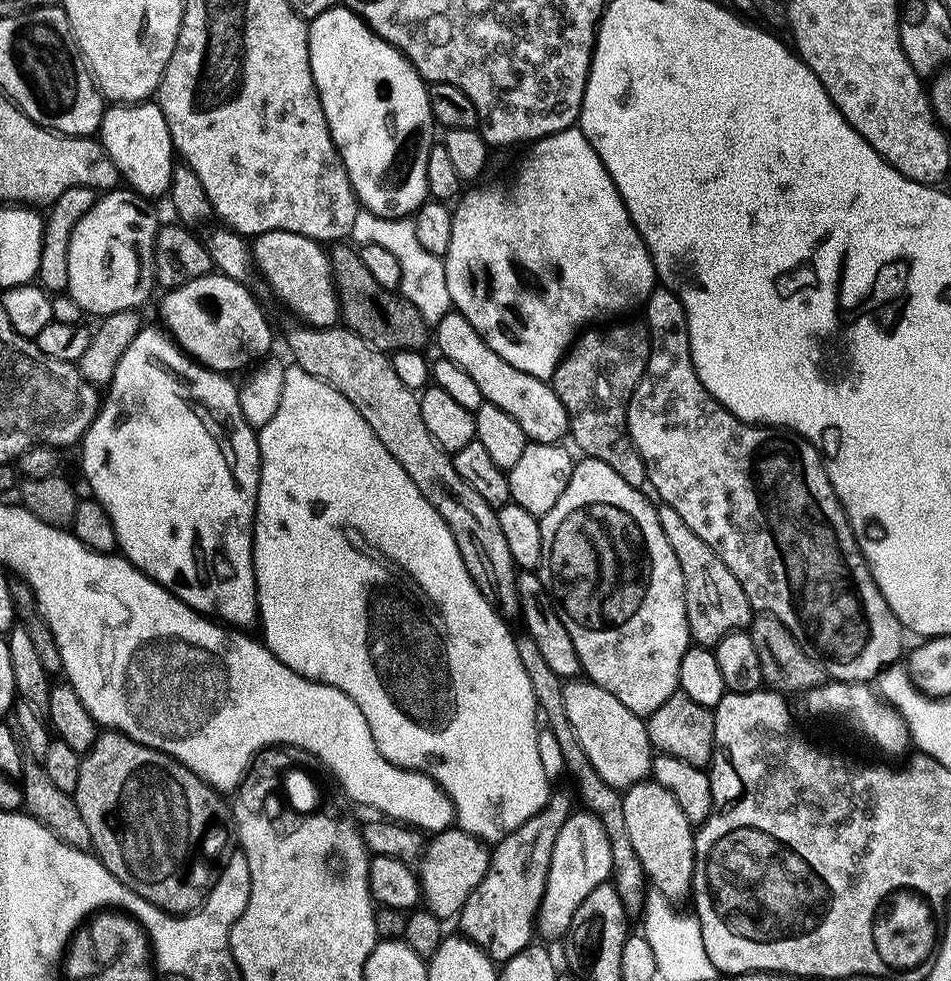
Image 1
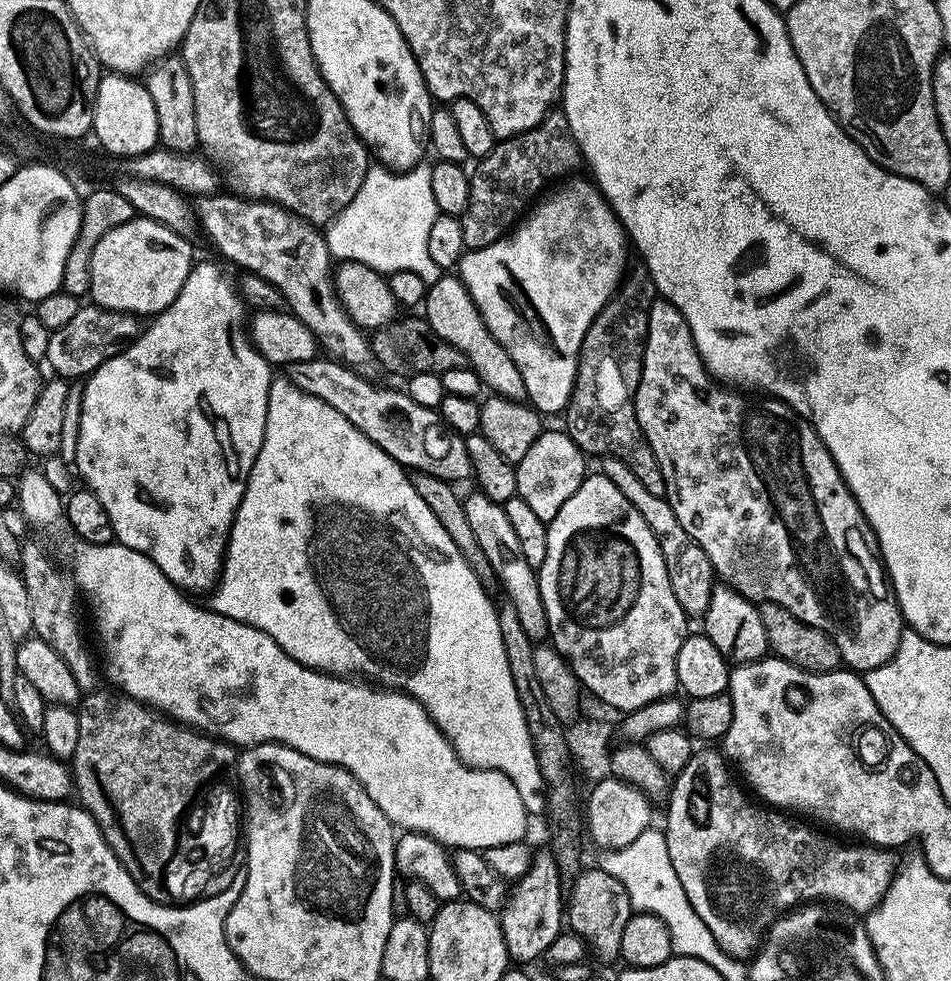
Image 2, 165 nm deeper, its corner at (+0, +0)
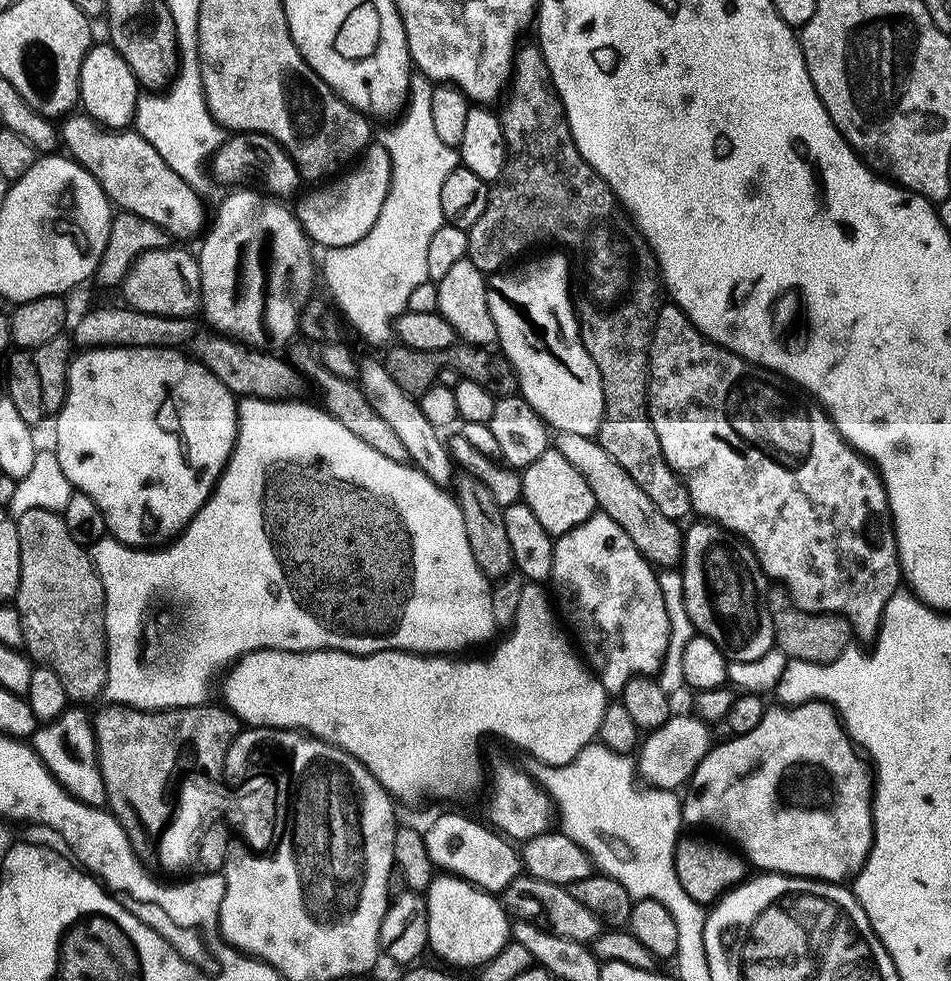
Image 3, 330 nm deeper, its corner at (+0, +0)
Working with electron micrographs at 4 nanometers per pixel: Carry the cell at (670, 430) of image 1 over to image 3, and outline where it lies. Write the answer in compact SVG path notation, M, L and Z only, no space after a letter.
M668 302L660 309L656 328L652 331L652 349L648 355L648 413L654 426L654 434L658 434L658 442L662 442L662 454L666 462L690 490L693 513L701 521L718 524L727 532L745 540L755 550L758 562L768 575L769 581L784 587L792 595L793 602L802 610L822 612L829 616L844 616L850 622L857 641L875 641L880 634L886 606L890 606L890 598L894 598L894 594L902 588L896 526L892 523L890 502L880 473L876 471L872 461L860 455L844 441L836 423L828 419L827 412L783 376L769 372L759 364L751 364L748 360L735 356L721 344L707 340L681 308Z

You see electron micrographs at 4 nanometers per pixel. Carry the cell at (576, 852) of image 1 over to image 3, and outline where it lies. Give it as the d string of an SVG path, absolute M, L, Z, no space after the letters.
M673 715L666 726L651 733L638 750L638 776L649 788L680 790L691 781L701 762L708 757L714 747L713 729L699 716Z

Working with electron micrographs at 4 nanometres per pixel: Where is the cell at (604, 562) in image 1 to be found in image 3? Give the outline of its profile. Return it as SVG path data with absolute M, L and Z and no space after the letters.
M603 514L591 516L582 526L578 526L570 534L559 537L556 540L554 574L550 581L550 588L554 593L554 600L558 605L559 615L566 621L571 635L575 637L578 644L578 639L580 639L581 645L579 644L579 647L582 649L583 659L588 667L600 677L600 685L610 694L624 693L630 681L639 676L655 677L657 675L656 671L663 666L664 659L668 656L668 647L672 644L672 616L668 613L668 600L664 597L664 588L660 585L660 580L656 575L658 575L657 569L649 564L648 559L637 550L634 542L630 542L630 534L626 534L626 530L622 530L622 526L618 526L618 522L614 522L614 518L609 516Z

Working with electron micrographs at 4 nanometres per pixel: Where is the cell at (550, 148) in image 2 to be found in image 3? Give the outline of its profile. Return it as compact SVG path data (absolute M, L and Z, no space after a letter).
M535 43L527 44L516 53L512 82L503 101L504 112L499 113L506 134L508 161L500 179L491 185L486 212L468 230L470 250L467 260L474 262L474 266L485 274L500 274L509 267L508 260L526 255L539 244L560 239L569 248L567 251L571 259L584 267L584 297L578 300L580 337L590 358L594 358L594 366L598 366L598 374L602 374L604 421L598 437L600 444L606 454L610 454L610 458L614 458L614 462L618 462L618 466L622 466L622 470L626 470L626 474L630 474L630 478L642 486L650 502L654 502L654 506L658 506L666 518L684 522L687 516L693 515L690 490L666 462L662 442L658 442L658 434L654 434L648 413L648 355L652 349L652 331L656 328L656 319L666 303L660 263L656 261L652 247L636 223L624 211L614 190L610 190L594 166L582 158L582 150L578 150L572 137L566 106L554 86L544 51Z

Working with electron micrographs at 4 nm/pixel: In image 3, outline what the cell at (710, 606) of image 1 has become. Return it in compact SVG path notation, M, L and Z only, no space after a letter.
M562 432L555 437L554 448L574 466L574 470L578 470L578 474L582 474L582 478L586 478L590 490L594 490L597 509L603 515L614 518L614 522L618 522L618 526L630 534L630 542L634 542L634 546L648 559L649 564L660 570L681 567L685 529L677 521L666 518L666 514L662 514L662 510L650 502L642 486L638 486L638 482L634 482L634 478L630 478L630 474L626 474L626 470L622 470L622 466L618 466L610 454L606 454L599 439Z

